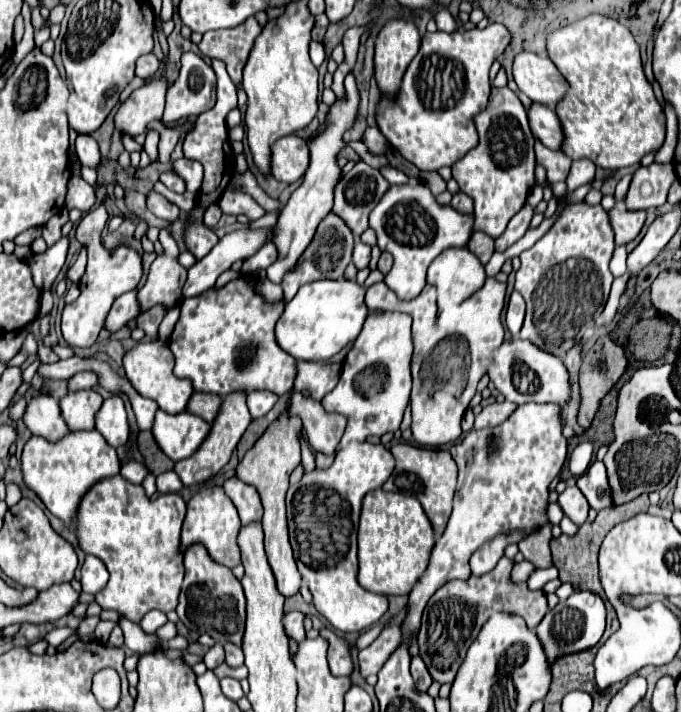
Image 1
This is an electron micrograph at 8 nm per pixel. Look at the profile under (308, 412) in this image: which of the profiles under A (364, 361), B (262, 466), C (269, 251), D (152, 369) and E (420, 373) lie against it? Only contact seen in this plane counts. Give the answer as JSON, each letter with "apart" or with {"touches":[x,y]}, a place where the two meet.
{"A":{"touches":[341,414]},"B":{"touches":[296,416]},"C":"apart","D":"apart","E":"apart"}

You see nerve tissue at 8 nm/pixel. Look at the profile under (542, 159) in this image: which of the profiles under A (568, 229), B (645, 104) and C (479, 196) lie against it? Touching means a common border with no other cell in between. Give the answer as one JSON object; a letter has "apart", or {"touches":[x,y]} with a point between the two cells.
{"A":"apart","B":{"touches":[566,154]},"C":{"touches":[534,152]}}

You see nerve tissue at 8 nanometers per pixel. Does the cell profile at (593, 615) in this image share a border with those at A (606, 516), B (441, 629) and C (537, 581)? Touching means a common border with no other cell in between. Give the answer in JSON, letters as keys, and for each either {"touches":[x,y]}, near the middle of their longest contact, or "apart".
{"A":{"touches":[588,590]},"B":{"touches":[541,620]},"C":"apart"}

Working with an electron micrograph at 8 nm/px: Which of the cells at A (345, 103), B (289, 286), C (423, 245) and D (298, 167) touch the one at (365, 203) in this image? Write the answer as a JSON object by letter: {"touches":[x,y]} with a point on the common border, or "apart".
{"A":{"touches":[334,194]},"B":{"touches":[344,224]},"C":{"touches":[376,204]},"D":"apart"}

